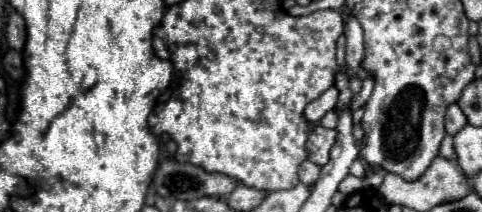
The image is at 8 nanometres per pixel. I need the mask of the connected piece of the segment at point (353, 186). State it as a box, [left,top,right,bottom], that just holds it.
[339,174,363,196]

